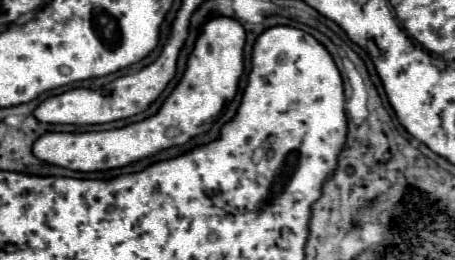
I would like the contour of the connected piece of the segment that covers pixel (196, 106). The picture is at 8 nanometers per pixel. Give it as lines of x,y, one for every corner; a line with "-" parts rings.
223,16
211,18
205,24
203,34
197,38
195,50
189,56
189,64
181,82
163,102
161,110
155,116
111,132
97,132
97,134
51,132
41,136
41,140
33,144
33,154
43,162
73,172
95,172
95,170
105,172
111,168
125,168
129,164
155,156
161,150
187,144
191,138
209,132
213,122
223,116
225,106
233,102
239,90
239,78
245,70
243,48
245,48
245,30
237,20

